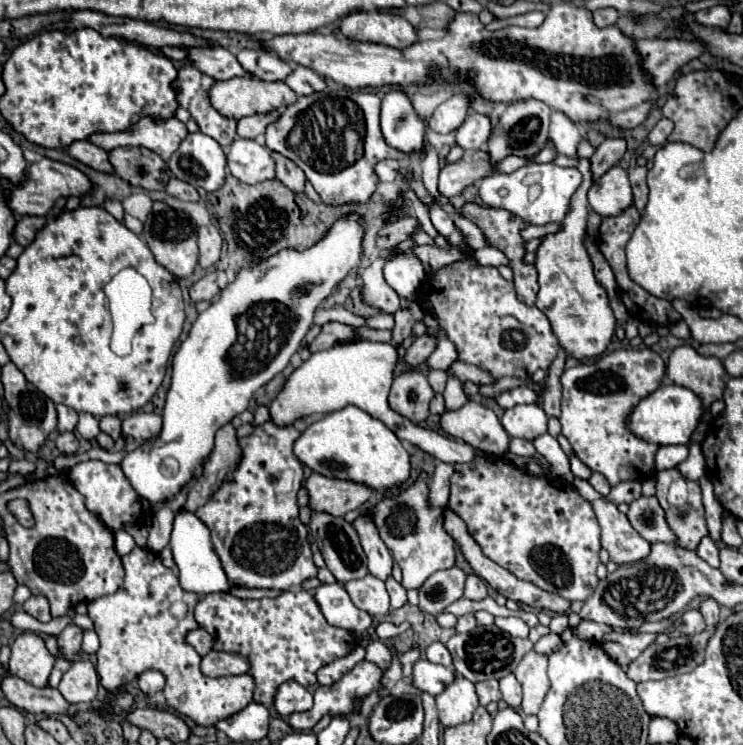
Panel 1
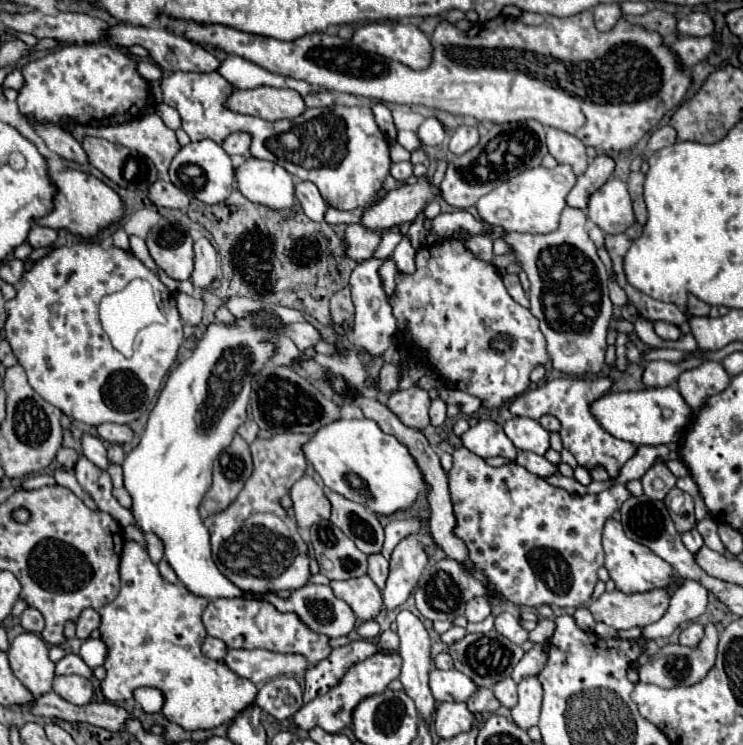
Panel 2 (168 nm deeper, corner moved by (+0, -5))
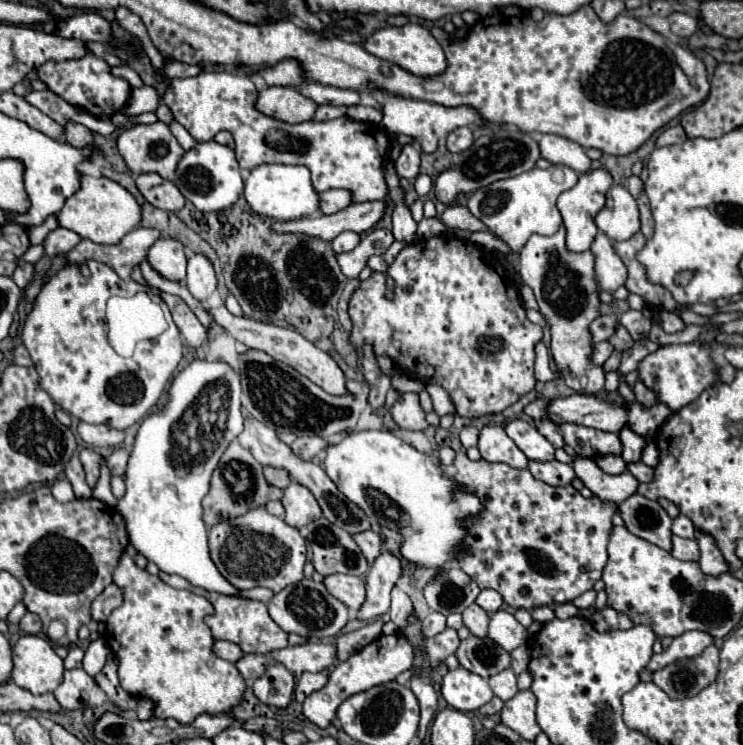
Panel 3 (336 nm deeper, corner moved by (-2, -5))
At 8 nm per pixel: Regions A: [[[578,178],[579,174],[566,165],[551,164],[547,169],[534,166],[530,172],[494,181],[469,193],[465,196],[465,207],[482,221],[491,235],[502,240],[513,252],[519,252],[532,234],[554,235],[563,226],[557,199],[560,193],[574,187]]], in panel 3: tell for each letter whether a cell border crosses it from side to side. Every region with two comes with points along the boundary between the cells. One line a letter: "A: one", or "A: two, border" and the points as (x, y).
A: one

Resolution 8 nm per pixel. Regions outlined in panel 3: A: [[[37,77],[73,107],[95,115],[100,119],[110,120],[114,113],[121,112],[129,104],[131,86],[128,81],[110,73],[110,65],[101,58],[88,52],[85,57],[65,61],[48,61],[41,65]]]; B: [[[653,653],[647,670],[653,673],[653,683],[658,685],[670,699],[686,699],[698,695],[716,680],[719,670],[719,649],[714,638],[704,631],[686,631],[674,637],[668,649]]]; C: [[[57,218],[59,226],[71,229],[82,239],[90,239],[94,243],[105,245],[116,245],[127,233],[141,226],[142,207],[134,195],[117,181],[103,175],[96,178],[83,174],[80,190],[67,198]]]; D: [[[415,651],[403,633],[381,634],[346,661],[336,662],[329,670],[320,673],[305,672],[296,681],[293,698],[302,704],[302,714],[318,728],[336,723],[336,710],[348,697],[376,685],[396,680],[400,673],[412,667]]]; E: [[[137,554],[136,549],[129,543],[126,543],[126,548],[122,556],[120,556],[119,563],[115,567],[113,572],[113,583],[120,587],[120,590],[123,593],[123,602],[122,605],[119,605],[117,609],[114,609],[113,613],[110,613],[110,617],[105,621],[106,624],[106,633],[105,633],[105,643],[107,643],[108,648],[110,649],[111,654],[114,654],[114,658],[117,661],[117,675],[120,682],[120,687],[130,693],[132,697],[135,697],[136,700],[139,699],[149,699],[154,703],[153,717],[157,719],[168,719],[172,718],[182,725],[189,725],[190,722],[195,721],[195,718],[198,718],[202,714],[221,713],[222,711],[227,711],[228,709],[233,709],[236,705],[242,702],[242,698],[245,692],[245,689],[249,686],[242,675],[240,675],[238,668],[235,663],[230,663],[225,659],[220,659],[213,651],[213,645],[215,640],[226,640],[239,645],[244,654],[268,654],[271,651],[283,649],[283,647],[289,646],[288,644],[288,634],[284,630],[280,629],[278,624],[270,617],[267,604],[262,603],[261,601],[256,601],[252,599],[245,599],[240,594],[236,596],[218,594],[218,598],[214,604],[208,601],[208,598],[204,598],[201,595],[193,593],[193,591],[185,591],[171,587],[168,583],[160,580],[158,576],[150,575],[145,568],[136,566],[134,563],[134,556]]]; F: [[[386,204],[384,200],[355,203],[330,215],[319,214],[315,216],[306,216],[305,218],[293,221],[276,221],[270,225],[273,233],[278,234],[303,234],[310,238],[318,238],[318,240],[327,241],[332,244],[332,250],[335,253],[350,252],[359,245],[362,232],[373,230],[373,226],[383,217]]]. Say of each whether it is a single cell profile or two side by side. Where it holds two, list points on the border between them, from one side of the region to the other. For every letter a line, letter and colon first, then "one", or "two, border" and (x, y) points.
A: one
B: two, border (713, 644), (706, 646), (695, 656), (675, 660), (658, 669), (653, 674)
C: one
D: two, border (329, 670), (325, 683), (318, 690), (314, 690), (302, 703)
E: two, border (213, 604), (213, 612), (203, 622), (215, 639)
F: two, border (359, 233), (342, 231), (331, 242)

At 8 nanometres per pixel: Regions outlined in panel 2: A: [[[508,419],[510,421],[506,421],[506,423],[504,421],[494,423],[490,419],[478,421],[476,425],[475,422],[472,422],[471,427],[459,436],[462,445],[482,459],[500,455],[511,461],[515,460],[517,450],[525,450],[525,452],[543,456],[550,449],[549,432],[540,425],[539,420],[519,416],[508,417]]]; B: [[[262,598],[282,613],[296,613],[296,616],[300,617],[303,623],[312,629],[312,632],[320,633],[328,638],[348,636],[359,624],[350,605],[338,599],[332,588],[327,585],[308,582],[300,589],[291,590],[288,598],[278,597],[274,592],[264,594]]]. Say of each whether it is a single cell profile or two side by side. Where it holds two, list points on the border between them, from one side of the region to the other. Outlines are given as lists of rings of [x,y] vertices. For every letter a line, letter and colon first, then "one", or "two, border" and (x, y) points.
A: two, border (502, 423), (503, 432), (517, 449)
B: one

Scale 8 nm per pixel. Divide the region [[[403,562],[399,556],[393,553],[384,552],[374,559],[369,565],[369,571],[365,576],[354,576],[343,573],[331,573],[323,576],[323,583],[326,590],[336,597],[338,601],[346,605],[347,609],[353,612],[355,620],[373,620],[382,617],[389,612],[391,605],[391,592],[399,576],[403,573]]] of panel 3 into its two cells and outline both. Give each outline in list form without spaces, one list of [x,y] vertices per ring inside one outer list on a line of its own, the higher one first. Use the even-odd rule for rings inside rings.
[[[384,552],[369,565],[369,571],[363,576],[365,600],[353,612],[355,620],[373,620],[389,612],[391,592],[399,576],[403,573],[403,562],[399,556]]]
[[[331,573],[323,576],[326,590],[346,605],[351,612],[357,610],[365,600],[365,583],[363,576],[343,573]]]

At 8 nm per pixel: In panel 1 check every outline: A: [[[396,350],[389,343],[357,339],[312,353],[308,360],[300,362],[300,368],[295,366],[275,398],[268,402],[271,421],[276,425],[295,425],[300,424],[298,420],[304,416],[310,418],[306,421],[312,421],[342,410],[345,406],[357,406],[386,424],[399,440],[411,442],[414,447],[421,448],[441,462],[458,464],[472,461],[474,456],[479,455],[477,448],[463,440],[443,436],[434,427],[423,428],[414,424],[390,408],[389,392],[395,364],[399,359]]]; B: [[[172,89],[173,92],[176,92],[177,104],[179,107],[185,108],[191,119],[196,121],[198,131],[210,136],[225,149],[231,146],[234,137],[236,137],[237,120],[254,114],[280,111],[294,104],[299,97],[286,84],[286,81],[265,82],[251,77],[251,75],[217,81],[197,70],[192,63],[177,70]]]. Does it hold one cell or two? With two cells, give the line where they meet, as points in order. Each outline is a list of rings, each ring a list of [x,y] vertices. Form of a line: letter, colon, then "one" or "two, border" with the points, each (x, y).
A: one
B: two, border (216, 80), (208, 91), (209, 103), (235, 122)

